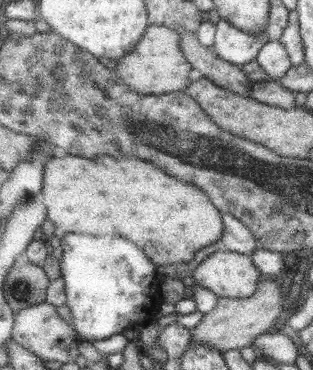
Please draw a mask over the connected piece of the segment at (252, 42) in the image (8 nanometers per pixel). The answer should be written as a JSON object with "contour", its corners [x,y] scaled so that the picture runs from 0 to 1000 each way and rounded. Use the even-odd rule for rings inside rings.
{"contour":[[[703,54],[687,76],[674,135],[700,157],[764,181],[818,159],[821,141],[856,108],[843,86],[780,89],[716,54]]]}

